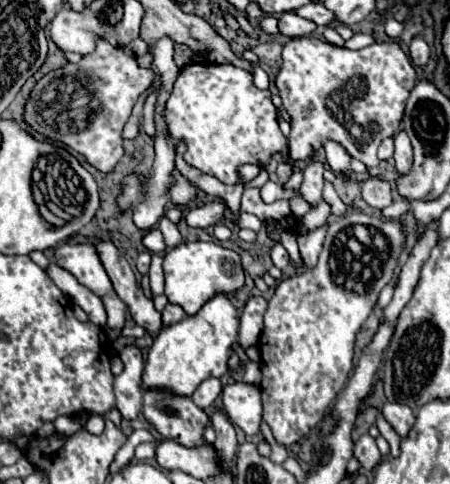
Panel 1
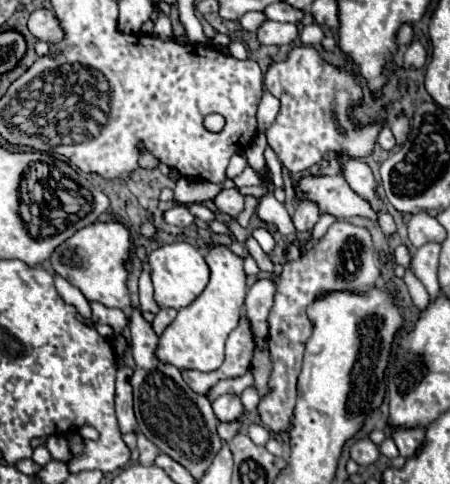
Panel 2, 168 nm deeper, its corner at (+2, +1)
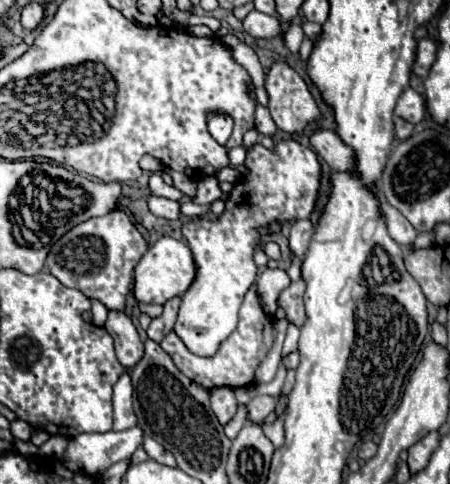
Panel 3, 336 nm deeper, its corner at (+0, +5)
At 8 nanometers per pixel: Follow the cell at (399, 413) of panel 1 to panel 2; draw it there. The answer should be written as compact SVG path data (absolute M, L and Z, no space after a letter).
M419 428L393 430L393 432L391 432L391 438L393 438L393 442L397 444L399 454L401 454L403 458L411 458L411 456L417 452L417 448L423 444L425 432L421 432Z

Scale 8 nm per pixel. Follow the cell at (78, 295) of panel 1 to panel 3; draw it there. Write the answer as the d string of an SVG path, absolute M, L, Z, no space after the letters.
M109 310L107 322L105 322L105 330L115 340L117 360L125 368L133 368L139 362L139 358L143 356L143 342L139 338L139 334L137 334L131 318L125 312Z

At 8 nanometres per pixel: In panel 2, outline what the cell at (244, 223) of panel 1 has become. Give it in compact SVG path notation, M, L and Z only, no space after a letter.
M256 228L252 236L257 240L266 254L269 254L275 247L276 243L271 233L264 228Z

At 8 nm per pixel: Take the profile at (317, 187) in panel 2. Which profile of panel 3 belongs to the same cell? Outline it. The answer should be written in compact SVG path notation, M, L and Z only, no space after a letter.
M297 140L279 142L273 150L255 144L247 152L245 164L251 174L235 184L221 218L195 218L183 224L183 236L195 256L197 276L191 288L181 296L181 308L173 332L197 356L215 356L219 344L237 328L239 306L257 276L257 266L253 262L253 250L259 244L257 228L283 220L291 222L309 218L319 198L319 158Z

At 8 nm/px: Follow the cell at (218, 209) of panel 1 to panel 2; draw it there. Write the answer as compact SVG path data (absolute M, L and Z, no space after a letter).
M175 206L175 208L167 210L167 212L163 212L163 220L167 224L185 228L185 226L191 226L193 224L193 214L185 206Z

